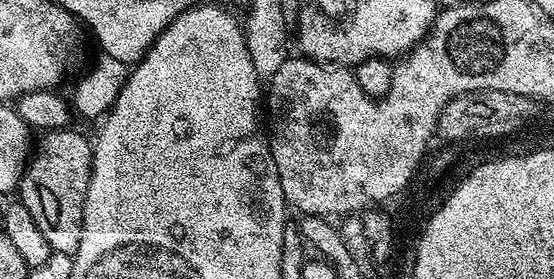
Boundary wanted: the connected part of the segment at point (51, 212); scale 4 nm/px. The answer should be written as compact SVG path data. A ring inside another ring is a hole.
M70 127L60 128L39 136L20 179L18 197L30 210L52 250L75 256L81 243L81 222L92 176L94 149L90 139L72 130Z

